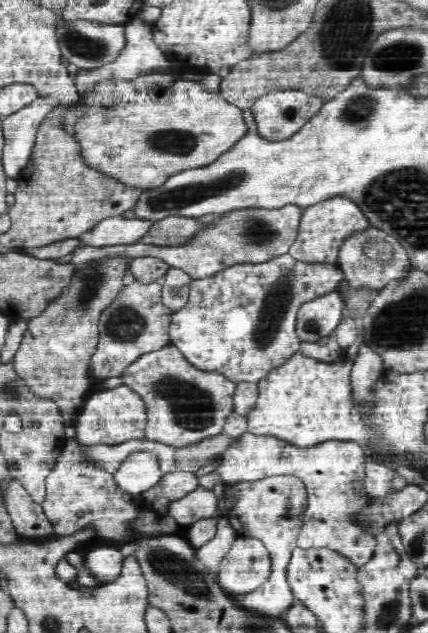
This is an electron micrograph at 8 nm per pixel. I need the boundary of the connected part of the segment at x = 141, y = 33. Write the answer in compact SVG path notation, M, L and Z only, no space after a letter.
M136 16L134 19L125 22L124 31L125 46L121 49L121 52L113 58L112 63L93 70L79 68L76 72L75 84L78 95L82 95L83 91L90 89L95 82L99 82L100 80L107 78L131 79L140 77L143 74L148 74L151 70L164 70L167 71L167 73L171 73L171 70L177 66L177 60L174 61L173 58L159 50L159 47L153 40L152 26L148 25L142 17Z

